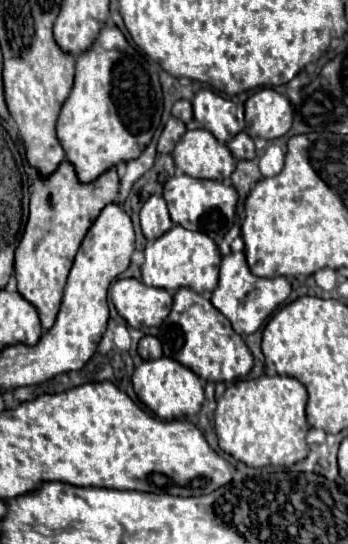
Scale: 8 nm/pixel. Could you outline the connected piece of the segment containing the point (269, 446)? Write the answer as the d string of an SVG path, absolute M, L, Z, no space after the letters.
M260 376L252 380L238 380L226 388L214 412L214 428L218 444L236 460L262 466L292 466L308 454L306 434L306 388L290 376Z

